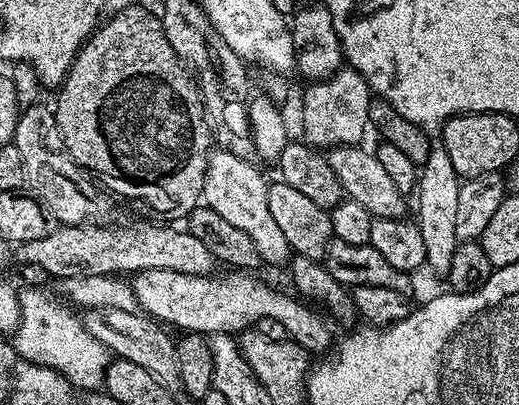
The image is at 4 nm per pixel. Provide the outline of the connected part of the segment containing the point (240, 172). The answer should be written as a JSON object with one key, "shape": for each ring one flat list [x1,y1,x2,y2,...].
{"shape":[[215,150,208,159,203,181,202,199,205,206,221,214,230,225,250,235,261,260,267,265,280,265,289,260,292,250,274,217,271,216,267,178,251,160,234,156,229,151]]}

